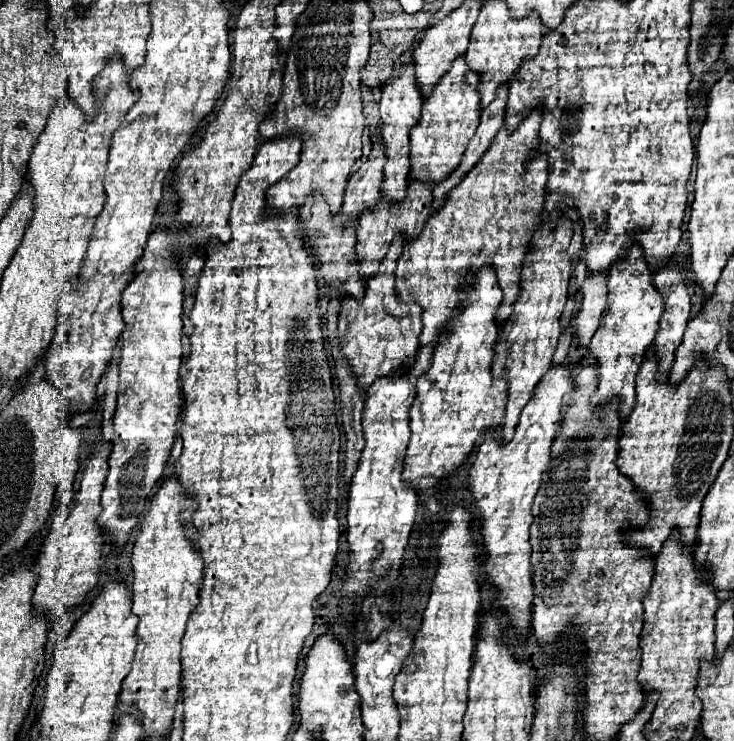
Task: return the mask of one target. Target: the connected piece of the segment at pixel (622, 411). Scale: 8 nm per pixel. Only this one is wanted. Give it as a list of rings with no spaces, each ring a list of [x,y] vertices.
[[[637,243],[629,249],[623,261],[611,267],[607,289],[607,309],[589,345],[589,355],[599,367],[599,385],[591,397],[591,403],[599,407],[611,403],[613,399],[619,399],[619,419],[625,421],[631,413],[631,407],[635,407],[635,375],[639,373],[639,367],[647,355],[647,347],[651,347],[655,339],[659,317],[663,313],[661,293],[653,285],[653,275],[647,267],[647,261],[643,259],[643,249]]]

